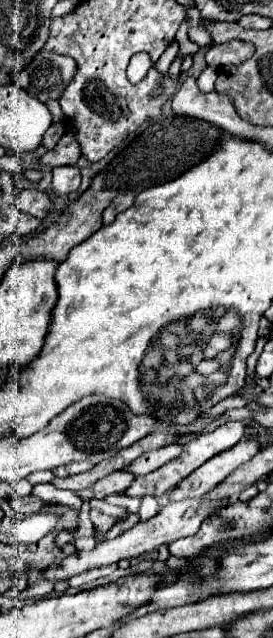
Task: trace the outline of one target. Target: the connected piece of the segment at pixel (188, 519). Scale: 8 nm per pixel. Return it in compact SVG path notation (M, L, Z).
M195 500L171 502L155 518L139 522L137 526L133 526L131 530L123 532L121 536L117 536L113 540L99 542L91 552L75 552L75 554L67 556L67 560L63 560L63 564L59 564L59 566L53 564L53 566L45 568L41 572L41 580L53 580L53 582L69 580L69 578L73 578L77 574L83 574L87 570L93 570L93 568L103 568L103 566L109 566L109 564L117 564L119 560L133 560L137 556L149 554L149 552L157 550L161 544L171 544L179 538L191 536L195 530L199 530L201 520L205 520L207 516L209 516L209 512L199 512L199 506L195 506Z

